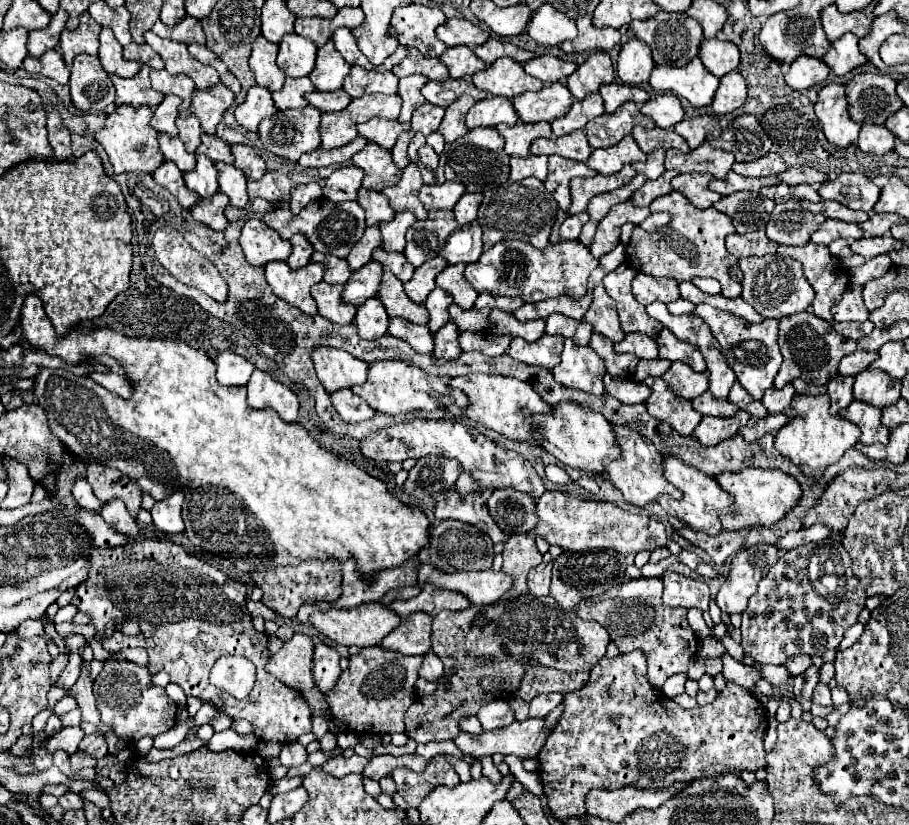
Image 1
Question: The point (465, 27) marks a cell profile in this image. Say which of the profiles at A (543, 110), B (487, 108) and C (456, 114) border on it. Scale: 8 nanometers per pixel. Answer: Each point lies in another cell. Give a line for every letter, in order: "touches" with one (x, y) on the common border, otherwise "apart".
A: apart
B: apart
C: apart

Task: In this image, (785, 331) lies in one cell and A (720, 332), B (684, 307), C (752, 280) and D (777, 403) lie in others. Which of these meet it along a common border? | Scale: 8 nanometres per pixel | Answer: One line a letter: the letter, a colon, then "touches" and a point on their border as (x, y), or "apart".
A: touches (780, 352)
B: apart
C: touches (795, 313)
D: touches (782, 386)

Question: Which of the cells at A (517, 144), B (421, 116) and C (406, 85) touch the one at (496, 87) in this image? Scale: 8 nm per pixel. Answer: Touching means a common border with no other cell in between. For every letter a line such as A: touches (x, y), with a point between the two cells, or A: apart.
A: apart
B: apart
C: apart

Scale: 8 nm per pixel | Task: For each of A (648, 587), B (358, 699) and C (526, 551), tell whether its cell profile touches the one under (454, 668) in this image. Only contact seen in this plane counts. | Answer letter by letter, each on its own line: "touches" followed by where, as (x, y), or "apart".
A: touches (594, 621)
B: touches (406, 711)
C: touches (515, 597)

